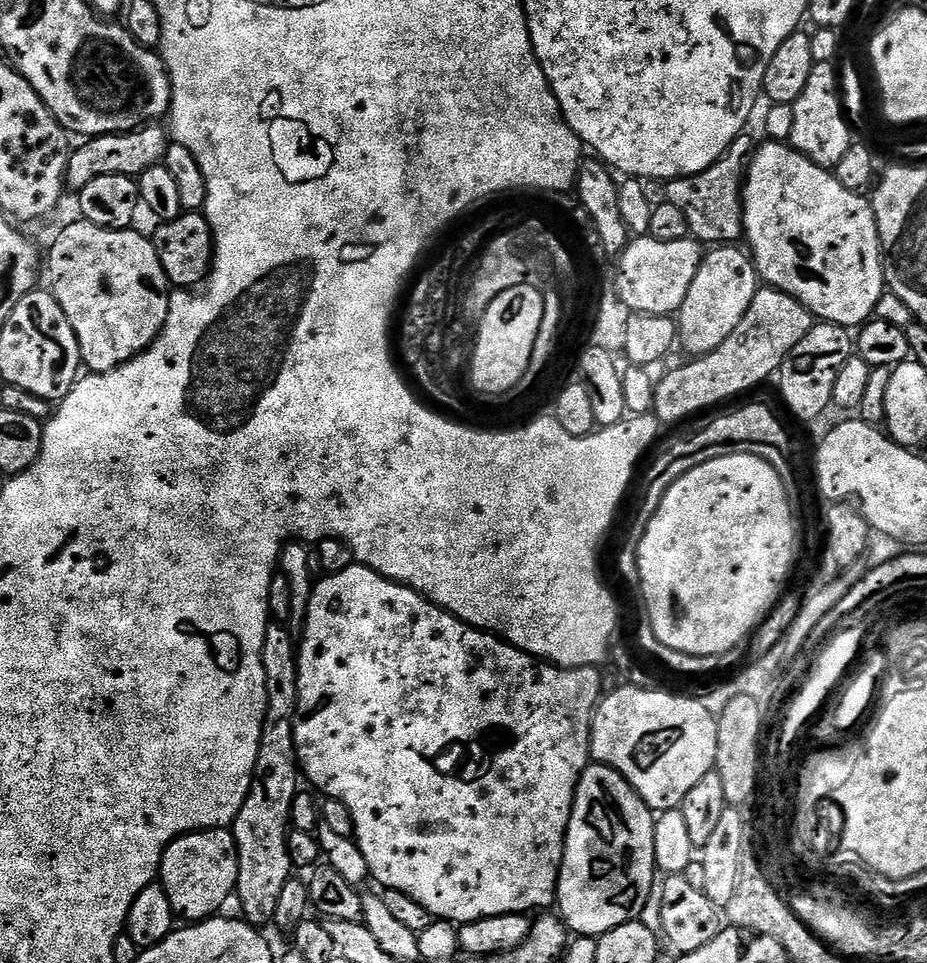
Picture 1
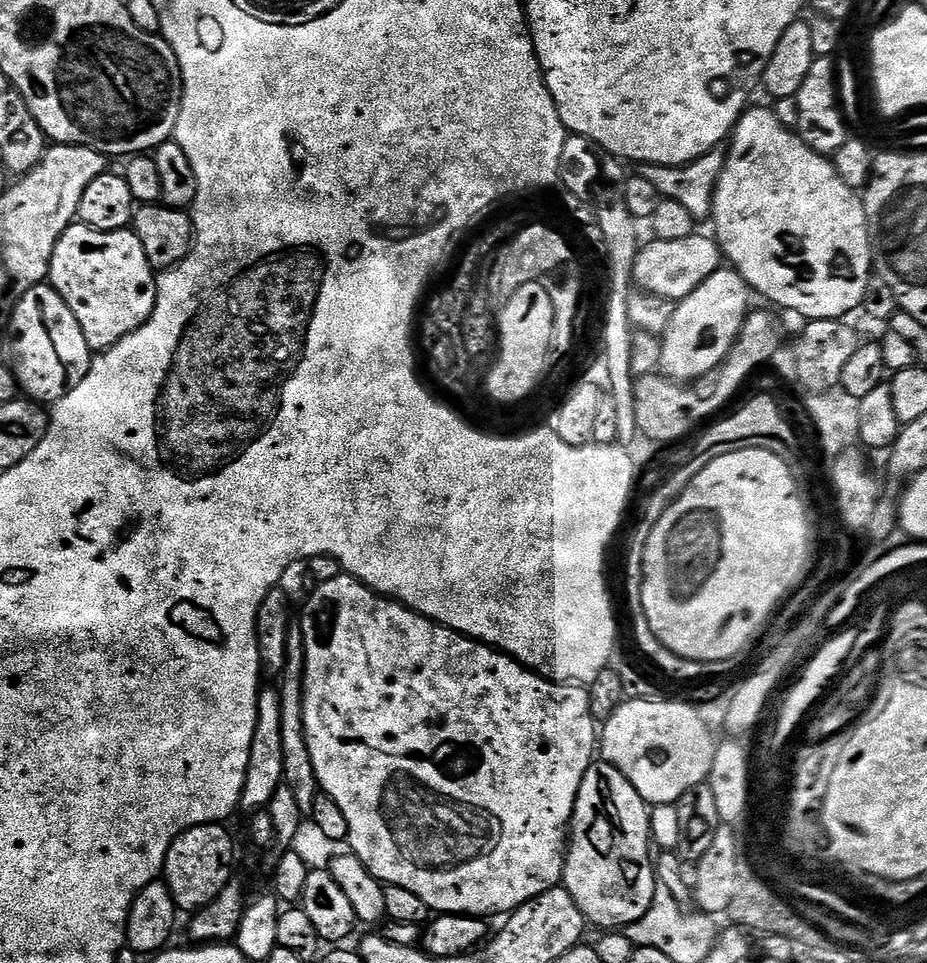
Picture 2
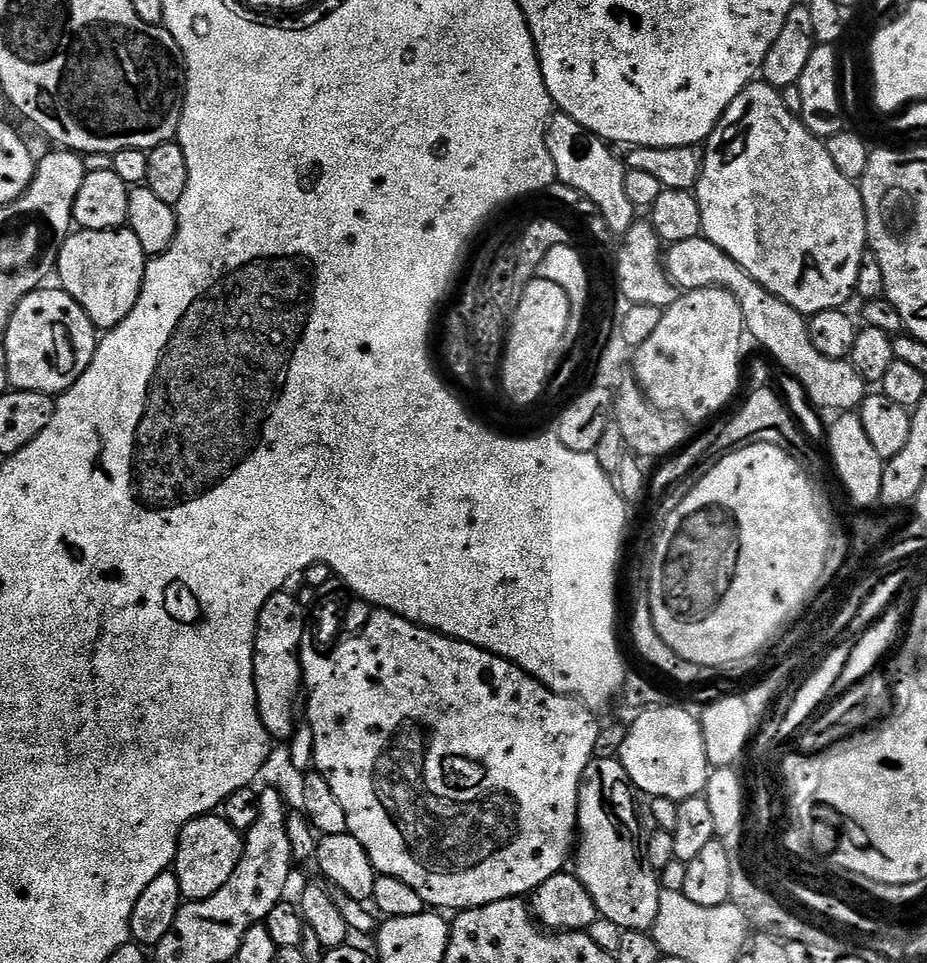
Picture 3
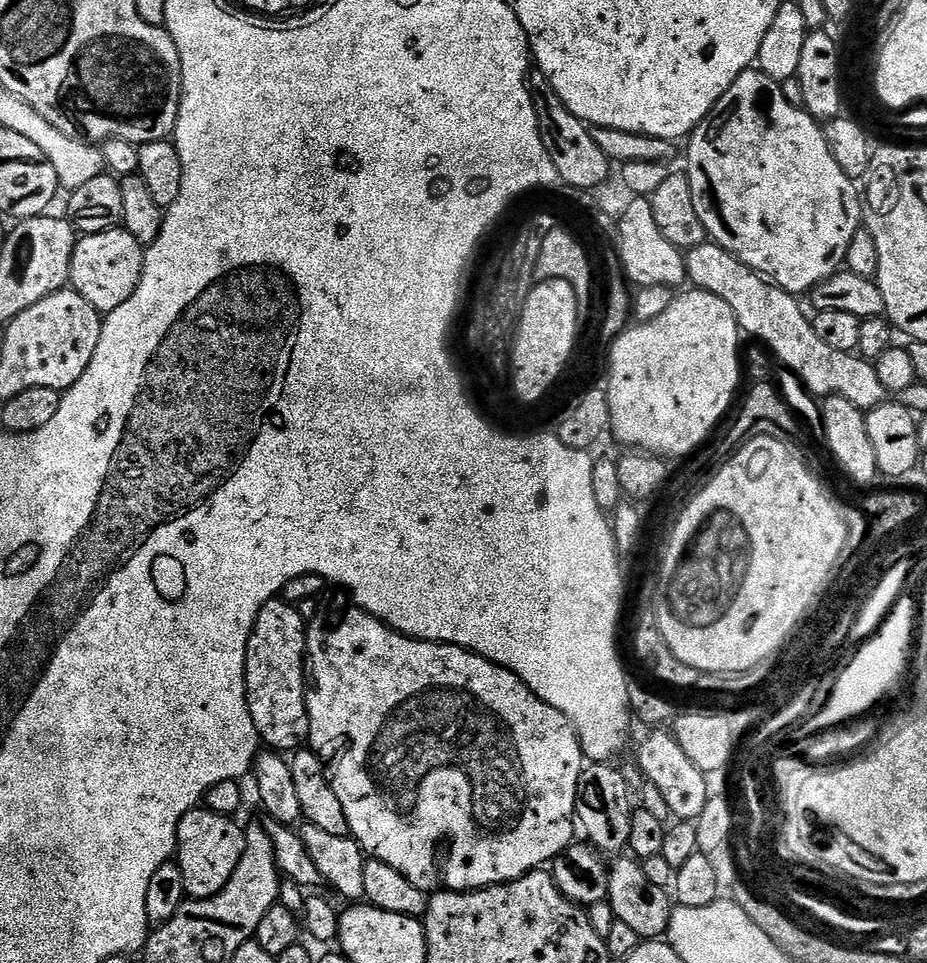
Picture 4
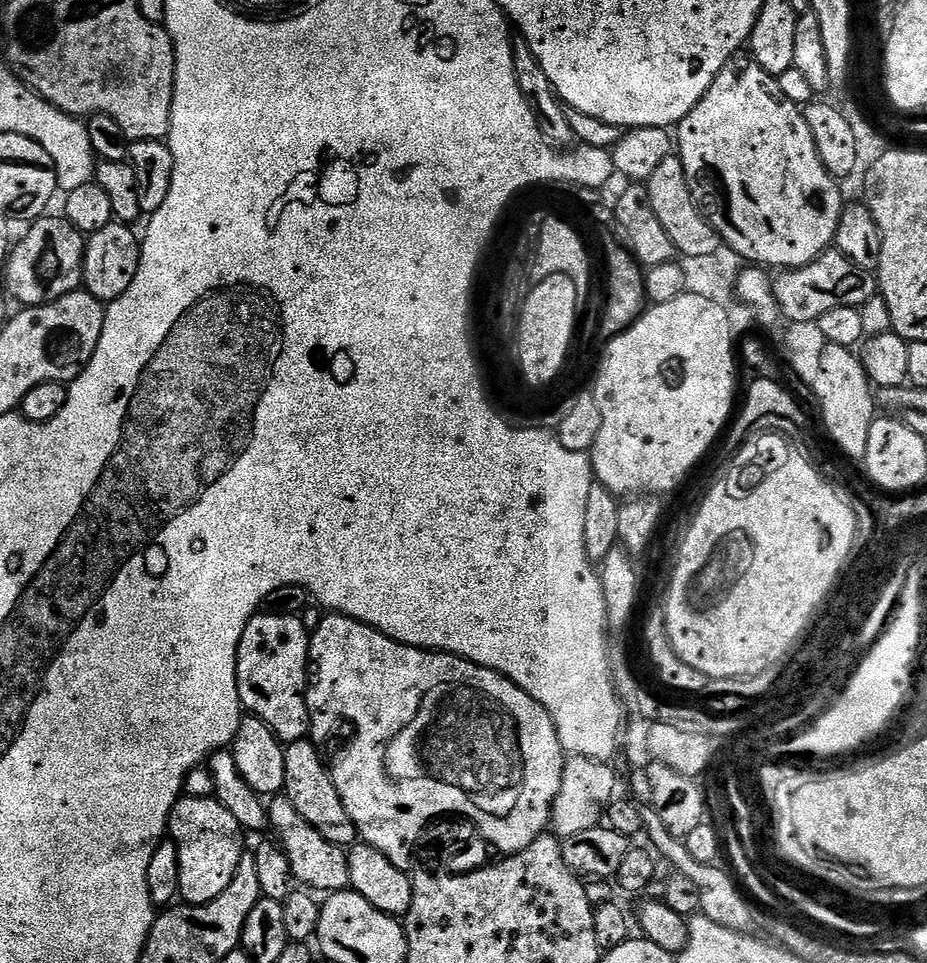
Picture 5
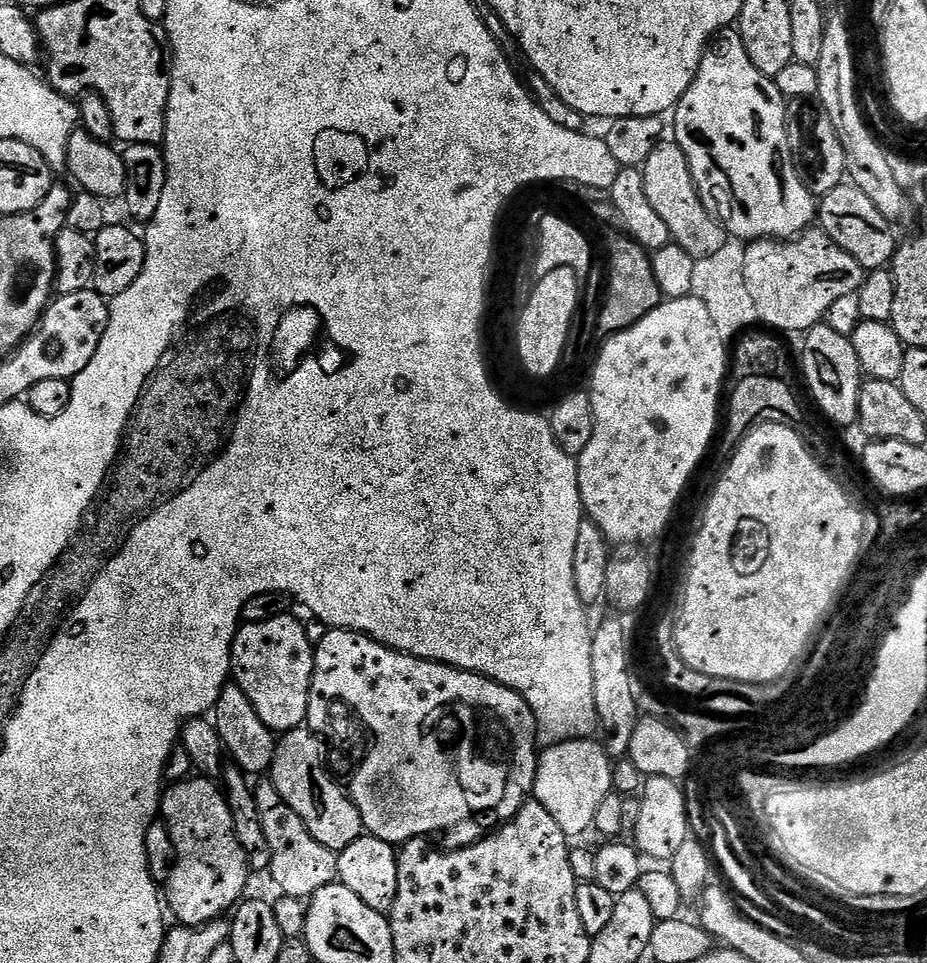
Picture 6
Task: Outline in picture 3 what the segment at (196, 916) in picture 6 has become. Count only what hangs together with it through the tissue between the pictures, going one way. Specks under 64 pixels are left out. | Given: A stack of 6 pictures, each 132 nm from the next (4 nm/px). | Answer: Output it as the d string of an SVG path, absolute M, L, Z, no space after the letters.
M209 814L192 820L180 832L174 865L181 897L191 902L210 898L210 894L218 894L218 890L230 882L230 874L234 874L242 853L244 842L241 833L226 823L223 815Z

